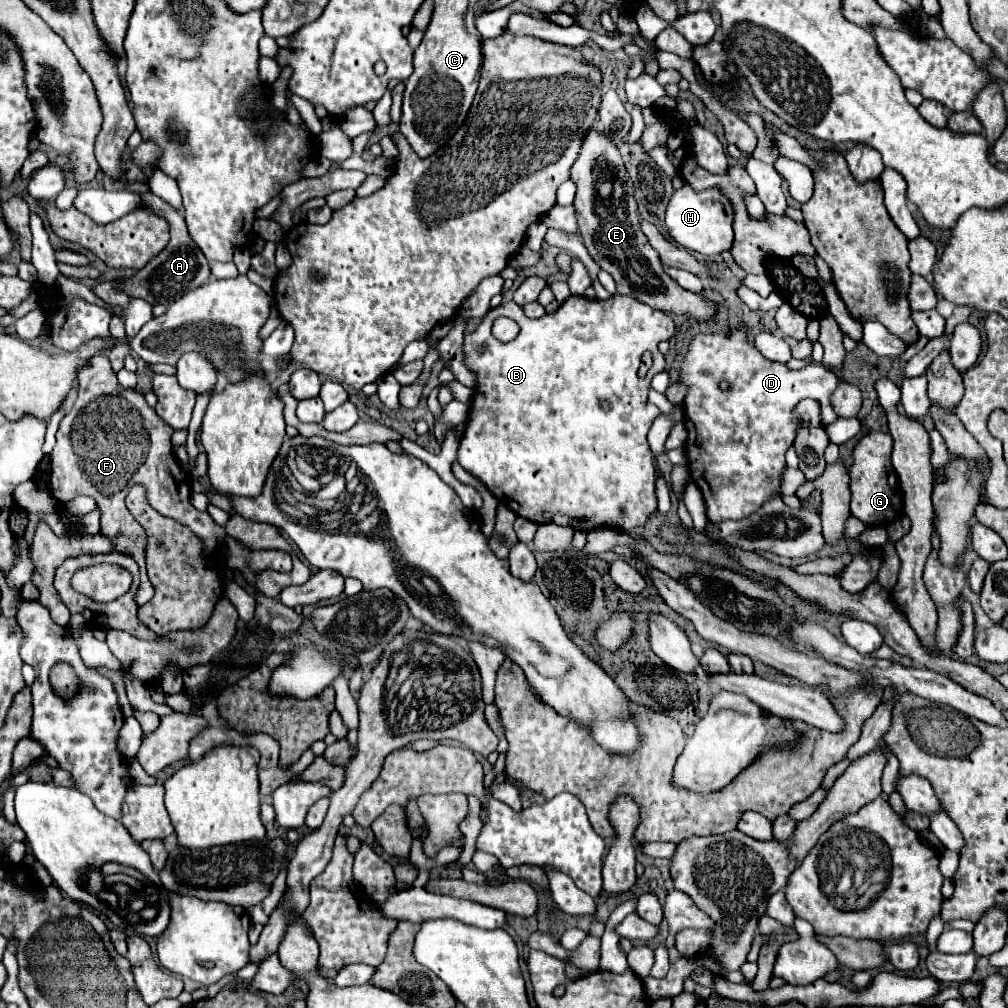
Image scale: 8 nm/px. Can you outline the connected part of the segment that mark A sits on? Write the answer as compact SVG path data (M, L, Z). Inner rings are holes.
M145 193L141 195L141 203L149 209L153 209L155 213L159 213L163 219L167 219L169 227L171 227L171 241L165 247L165 251L161 251L161 255L157 255L157 259L151 259L141 271L137 271L133 277L123 279L117 289L123 291L129 297L139 297L145 299L147 303L155 305L171 305L173 301L181 299L181 295L185 295L187 291L201 287L201 283L209 283L211 279L211 269L209 269L209 261L205 259L205 255L201 255L201 251L197 251L197 247L193 247L193 241L189 239L187 233L187 225L183 215L179 215L169 203L165 203L161 197L153 195L153 193Z

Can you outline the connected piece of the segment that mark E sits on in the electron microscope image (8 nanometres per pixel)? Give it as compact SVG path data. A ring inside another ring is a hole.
M595 131L585 137L581 155L571 171L571 179L577 183L573 207L579 221L579 235L583 237L583 243L599 269L607 271L615 279L619 295L635 297L653 309L671 311L677 315L685 313L699 321L715 315L713 303L705 301L701 295L677 287L677 283L665 275L661 261L657 261L657 253L653 253L653 247L649 247L649 241L641 235L641 217L633 197L633 181L625 171L617 147L607 137Z

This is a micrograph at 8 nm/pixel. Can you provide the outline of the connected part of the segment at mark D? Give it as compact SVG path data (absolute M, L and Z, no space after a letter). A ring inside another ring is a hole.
M733 331L729 335L723 333L695 335L681 363L679 383L687 387L683 413L685 413L685 429L689 433L685 441L689 473L695 485L699 487L699 491L703 493L707 519L713 523L727 521L727 519L743 519L745 515L757 511L757 507L761 507L761 503L765 503L769 495L779 491L781 471L785 467L785 451L791 447L797 431L803 427L803 419L795 413L795 405L801 399L809 397L821 405L823 427L837 419L837 415L833 415L833 407L829 407L829 399L839 383L839 377L833 371L825 369L819 363L809 363L799 371L793 371L783 363L773 363L765 359L753 343L749 343L745 331ZM721 381L731 383L729 391L719 389ZM699 419L719 419L719 423L725 427L725 441L713 425Z

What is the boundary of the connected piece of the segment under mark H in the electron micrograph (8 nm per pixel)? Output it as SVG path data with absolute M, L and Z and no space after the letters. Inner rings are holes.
M687 183L677 189L667 205L665 225L669 231L669 237L681 245L683 249L697 251L703 255L717 255L723 251L729 251L733 243L733 209L729 207L729 201L721 195L717 189L709 191L693 191Z

